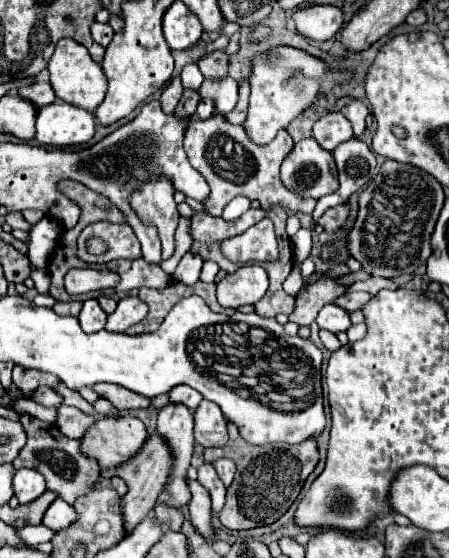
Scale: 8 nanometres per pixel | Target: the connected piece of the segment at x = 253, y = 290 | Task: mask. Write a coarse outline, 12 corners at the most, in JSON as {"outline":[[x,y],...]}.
{"outline":[[245,264],[217,284],[225,308],[259,302],[267,276]]}

